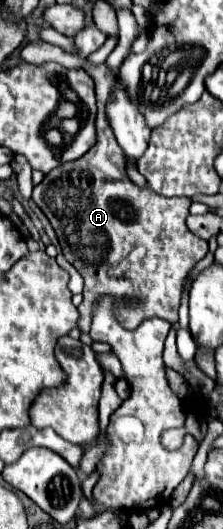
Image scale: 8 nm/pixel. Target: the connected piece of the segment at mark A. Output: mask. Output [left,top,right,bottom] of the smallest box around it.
[21,41,207,333]

